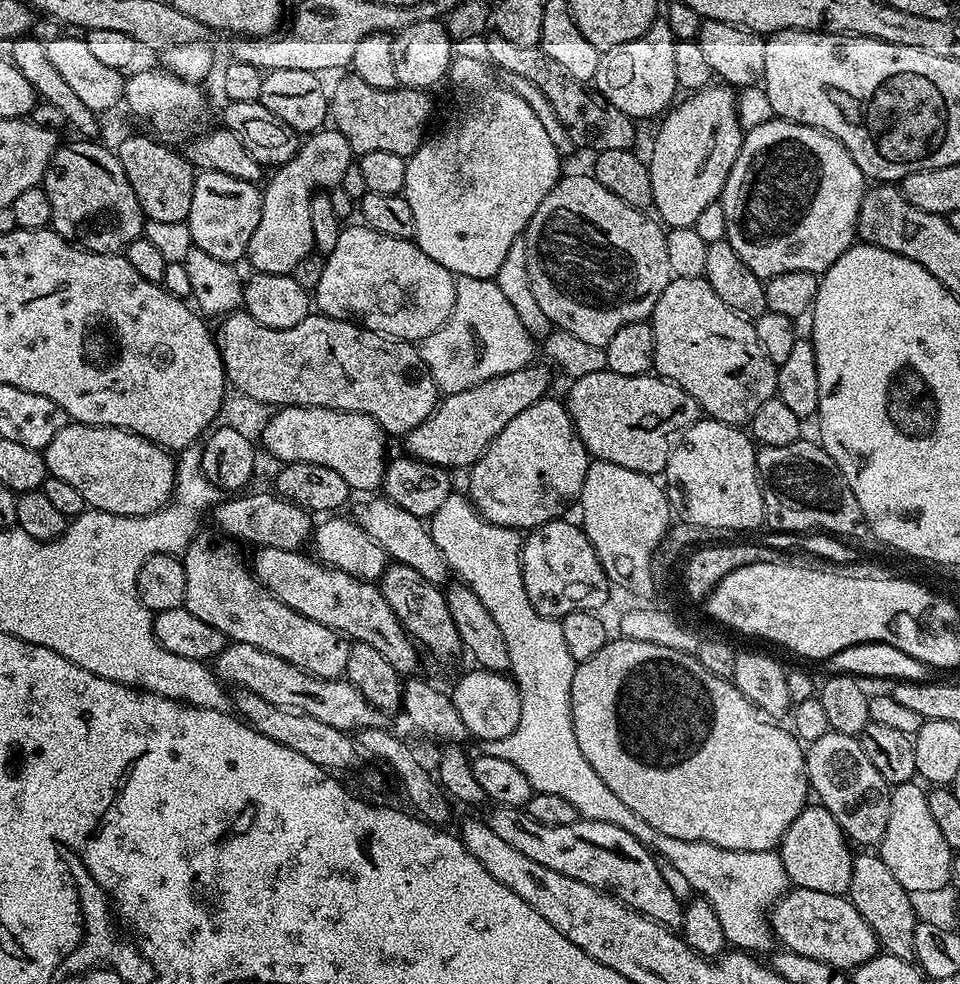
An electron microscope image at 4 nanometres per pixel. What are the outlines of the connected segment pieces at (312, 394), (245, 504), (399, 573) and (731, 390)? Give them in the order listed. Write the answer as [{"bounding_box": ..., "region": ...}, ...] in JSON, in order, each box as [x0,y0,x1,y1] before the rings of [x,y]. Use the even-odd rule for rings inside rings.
[{"bounding_box":[218,310,442,437],"region":[[[243,310],[228,313],[219,321],[220,332],[218,328],[218,343],[220,346],[220,357],[224,363],[224,374],[229,385],[232,384],[237,393],[241,396],[256,398],[258,402],[266,403],[271,406],[299,406],[302,408],[333,408],[343,412],[361,412],[370,418],[374,418],[380,423],[389,437],[400,436],[407,437],[422,422],[430,419],[433,412],[436,411],[436,405],[441,399],[442,393],[432,380],[432,375],[428,373],[427,368],[420,360],[420,349],[415,343],[406,340],[394,340],[390,336],[381,336],[379,332],[371,332],[369,328],[361,328],[359,324],[350,320],[335,320],[323,314],[309,314],[298,326],[287,328],[286,330],[274,330],[262,326],[262,322],[255,320],[251,314]]]},{"bounding_box":[210,490,314,552],"region":[[[272,490],[266,493],[248,492],[221,499],[210,513],[210,520],[216,523],[215,531],[236,542],[245,540],[248,544],[256,544],[257,549],[277,548],[291,552],[303,549],[303,544],[307,540],[309,543],[314,536],[313,517],[307,508],[300,508],[283,495],[275,494]]]},{"bounding_box":[378,562,462,660],"region":[[[392,562],[385,568],[378,581],[378,587],[384,595],[384,603],[396,615],[399,627],[404,627],[413,636],[409,637],[423,651],[425,648],[436,660],[452,660],[456,655],[461,655],[462,645],[458,630],[454,626],[454,618],[450,618],[444,592],[437,585],[422,578],[422,575],[410,566]]]},{"bounding_box":[650,277,777,425],"region":[[[675,277],[662,290],[662,298],[654,306],[650,323],[654,330],[654,368],[665,380],[672,381],[700,408],[705,417],[723,424],[747,425],[758,414],[762,402],[776,395],[777,365],[766,358],[762,346],[758,346],[755,323],[749,317],[741,316],[718,294],[714,294],[708,281],[703,278]]]}]

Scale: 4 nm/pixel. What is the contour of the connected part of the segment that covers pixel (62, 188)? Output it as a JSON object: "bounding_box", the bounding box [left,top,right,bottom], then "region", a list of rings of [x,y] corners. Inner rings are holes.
{"bounding_box":[42,138,146,254],"region":[[[76,138],[73,144],[61,143],[48,163],[42,187],[50,198],[52,207],[53,232],[63,236],[65,240],[83,246],[89,252],[110,252],[113,254],[124,250],[128,244],[145,235],[146,217],[138,198],[134,194],[134,186],[126,178],[120,160],[111,147],[103,148],[100,142],[89,142],[84,138]]]}

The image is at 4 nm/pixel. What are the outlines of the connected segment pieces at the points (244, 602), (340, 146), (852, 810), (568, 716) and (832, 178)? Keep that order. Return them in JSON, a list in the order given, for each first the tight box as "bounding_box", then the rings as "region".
[{"bounding_box":[182,534,349,680],"region":[[[220,534],[197,535],[192,545],[182,553],[186,574],[184,607],[202,618],[202,622],[214,626],[229,641],[258,646],[312,676],[334,680],[346,673],[346,658],[349,641],[330,626],[314,622],[298,610],[290,610],[276,596],[271,596],[256,578],[255,572],[240,557],[240,552],[231,539]]]},{"bounding_box":[246,130,354,274],"region":[[[321,130],[311,133],[296,149],[294,158],[271,173],[268,185],[262,188],[262,218],[258,218],[258,230],[250,238],[246,257],[256,272],[291,274],[302,258],[313,255],[316,243],[310,226],[312,197],[318,190],[339,185],[342,174],[353,163],[354,153],[347,138],[335,130]]]},{"bounding_box":[804,730,890,845],"region":[[[829,730],[814,743],[807,745],[804,753],[804,769],[808,775],[808,787],[815,799],[824,805],[838,822],[845,836],[853,845],[879,845],[886,834],[890,814],[890,785],[878,774],[874,762],[862,750],[859,739],[850,734]]]},{"bounding_box":[430,494,790,954],"region":[[[453,494],[446,498],[446,502],[442,502],[442,506],[438,506],[438,510],[430,518],[430,531],[438,549],[445,555],[449,569],[455,575],[457,572],[462,583],[474,594],[478,594],[478,598],[482,598],[482,606],[486,606],[486,610],[490,610],[490,615],[494,617],[494,622],[498,622],[498,630],[502,630],[502,638],[506,638],[506,650],[510,650],[510,676],[520,691],[521,717],[518,726],[512,734],[500,741],[483,742],[483,755],[514,762],[514,766],[518,766],[518,770],[526,774],[526,782],[530,782],[533,792],[558,794],[561,798],[566,798],[566,802],[573,804],[577,817],[594,822],[610,822],[622,826],[622,830],[632,832],[634,838],[643,840],[656,856],[666,858],[670,866],[678,869],[686,877],[686,882],[690,882],[693,893],[699,894],[710,902],[710,906],[714,906],[714,914],[718,914],[718,922],[722,922],[722,934],[726,934],[733,949],[749,954],[771,953],[774,937],[770,909],[790,888],[779,851],[726,850],[706,842],[686,842],[682,838],[670,838],[670,834],[662,834],[654,830],[654,826],[642,822],[642,818],[638,818],[638,814],[634,814],[626,806],[626,802],[622,802],[622,798],[618,798],[618,794],[614,794],[614,790],[610,790],[610,786],[606,786],[606,782],[602,782],[602,778],[594,774],[594,766],[586,762],[586,757],[578,747],[578,738],[574,738],[570,686],[577,663],[574,658],[570,658],[570,649],[566,646],[559,619],[538,614],[526,594],[520,569],[521,533],[517,529],[503,528],[482,519],[480,513],[473,508],[471,500],[464,494]]]},{"bounding_box":[722,118,866,282],"region":[[[773,118],[770,122],[762,122],[762,126],[754,126],[745,131],[744,145],[730,170],[728,181],[724,187],[722,203],[726,210],[727,242],[730,246],[734,246],[734,254],[738,254],[738,258],[742,258],[742,262],[746,262],[746,266],[750,266],[750,270],[754,270],[754,274],[759,280],[767,282],[778,274],[790,274],[791,272],[822,274],[827,268],[834,266],[834,262],[838,262],[838,258],[842,258],[842,254],[846,254],[846,250],[852,247],[857,239],[858,210],[862,206],[865,191],[866,177],[862,174],[862,170],[858,170],[858,162],[854,162],[854,158],[846,150],[846,146],[842,146],[842,142],[838,142],[833,136],[822,130],[795,124],[789,120]]]}]

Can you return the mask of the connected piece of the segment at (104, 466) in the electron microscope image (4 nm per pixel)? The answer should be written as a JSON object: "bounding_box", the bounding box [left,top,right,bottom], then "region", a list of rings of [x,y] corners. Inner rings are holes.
{"bounding_box":[42,422,176,516],"region":[[[69,422],[42,453],[48,476],[70,482],[82,494],[89,509],[123,516],[145,516],[157,512],[176,490],[176,461],[173,453],[152,440],[124,428]]]}

